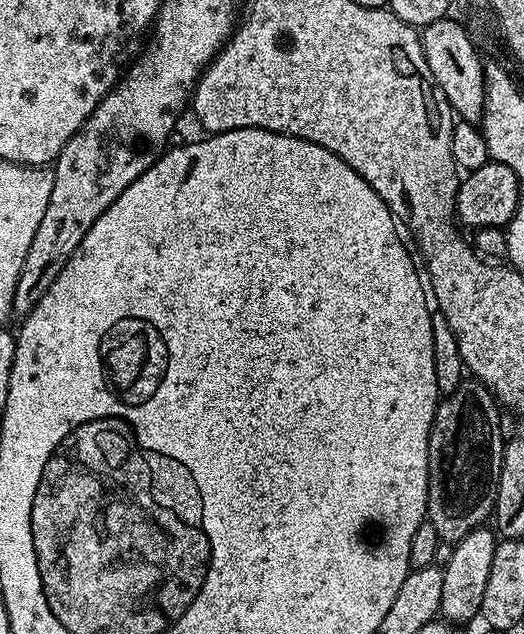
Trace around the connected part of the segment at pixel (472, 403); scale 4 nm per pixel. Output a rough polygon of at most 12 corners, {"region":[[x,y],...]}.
{"region":[[476,379],[438,404],[427,519],[459,542],[492,518],[506,442]]}

